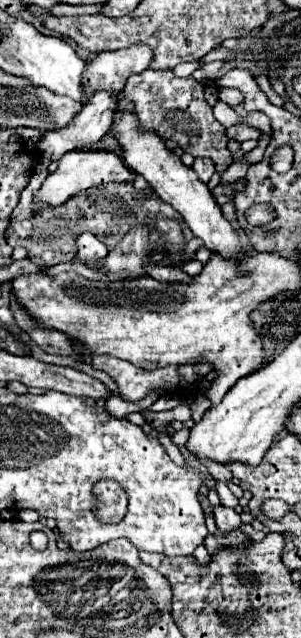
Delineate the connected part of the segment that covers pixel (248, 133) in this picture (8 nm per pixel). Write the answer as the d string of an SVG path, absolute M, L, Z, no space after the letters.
M241 123L241 125L233 125L227 129L227 137L229 139L237 139L239 143L247 141L247 139L259 139L263 133L259 129L253 129L249 127L247 123Z

